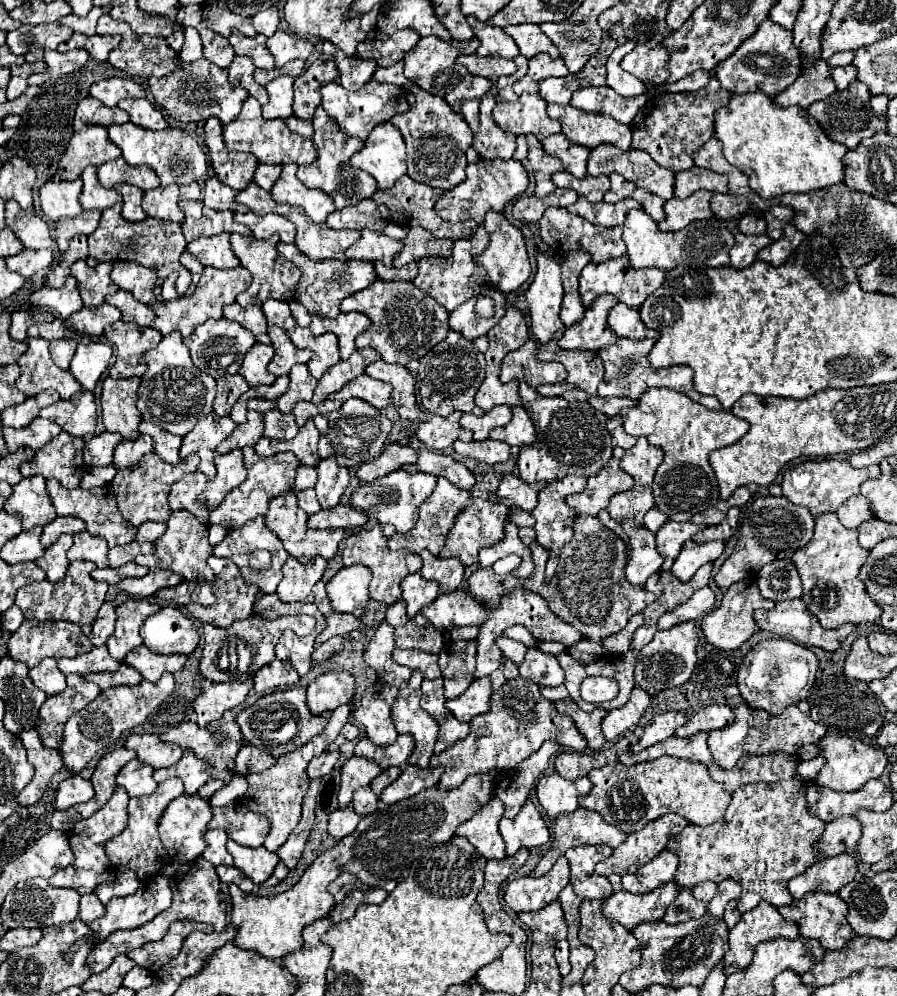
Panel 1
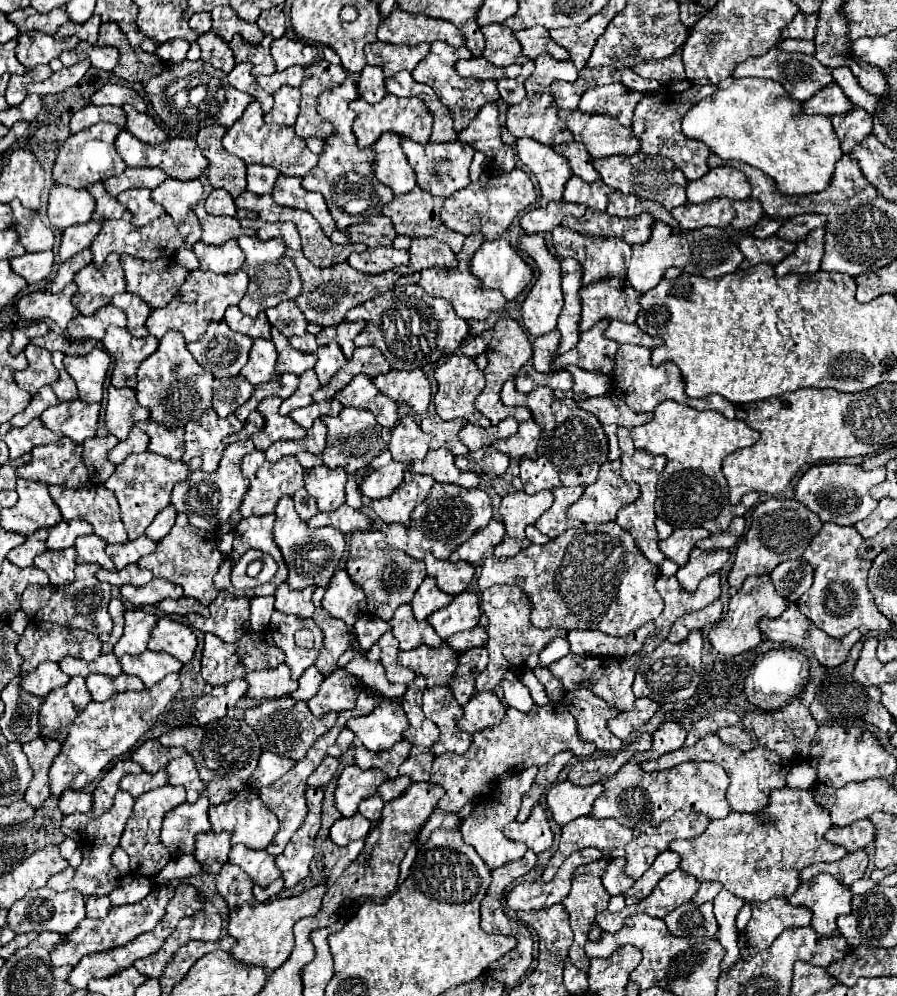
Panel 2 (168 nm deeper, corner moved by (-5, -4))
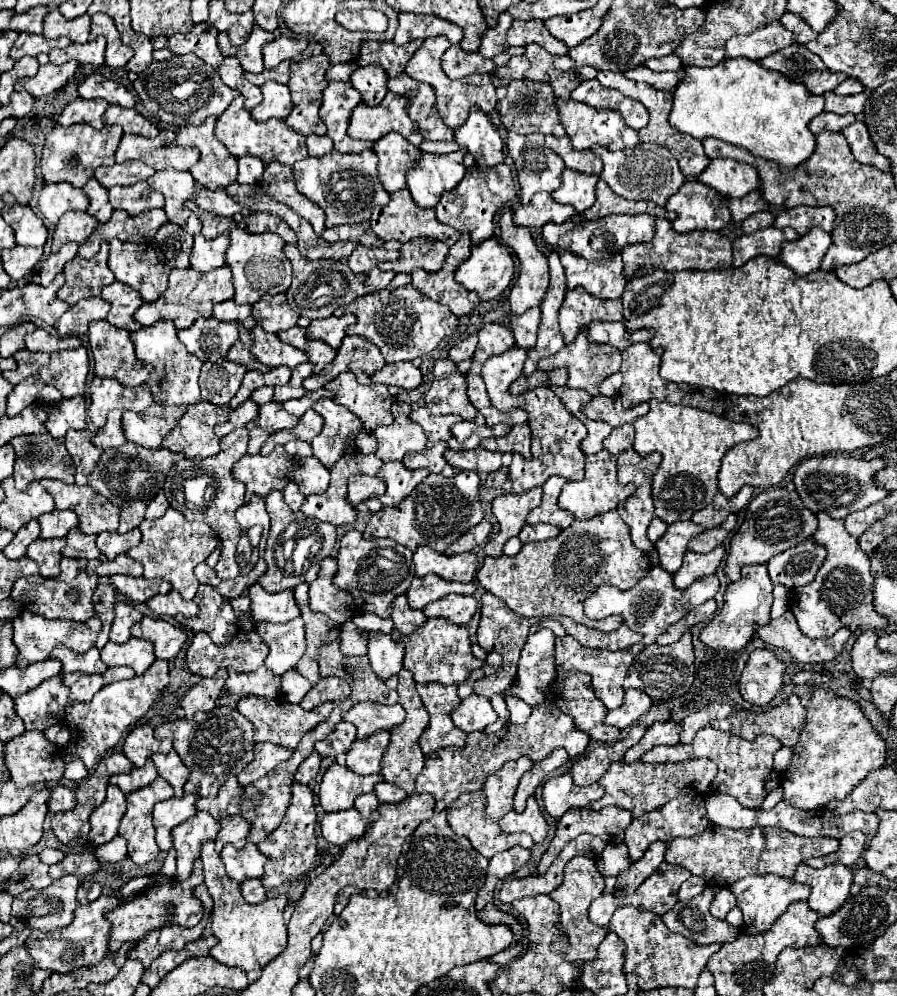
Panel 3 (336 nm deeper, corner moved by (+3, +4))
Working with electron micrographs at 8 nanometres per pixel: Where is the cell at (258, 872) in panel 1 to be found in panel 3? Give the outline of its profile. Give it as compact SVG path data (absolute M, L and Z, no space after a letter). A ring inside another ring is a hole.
M246 843L242 849L226 845L220 855L226 865L226 873L236 883L242 883L246 879L260 879L264 873L264 865L268 861L252 843Z

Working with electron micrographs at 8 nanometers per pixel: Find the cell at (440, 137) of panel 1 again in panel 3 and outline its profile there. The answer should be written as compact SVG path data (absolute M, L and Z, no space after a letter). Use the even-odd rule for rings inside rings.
M464 151L448 155L428 155L422 153L414 171L408 173L408 191L412 199L422 209L432 209L438 205L442 193L454 189L464 177Z

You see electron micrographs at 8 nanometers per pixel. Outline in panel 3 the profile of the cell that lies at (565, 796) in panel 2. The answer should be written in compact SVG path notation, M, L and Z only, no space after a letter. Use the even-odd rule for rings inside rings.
M570 773L566 775L558 775L558 777L550 777L544 785L544 807L546 811L554 817L560 819L560 815L564 815L568 809L572 807L588 807L592 801L600 799L604 795L604 789L594 783L590 787L578 787L574 785Z

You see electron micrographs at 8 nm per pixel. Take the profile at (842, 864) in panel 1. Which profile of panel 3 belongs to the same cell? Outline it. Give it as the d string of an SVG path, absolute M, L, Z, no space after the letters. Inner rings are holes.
M850 833L840 839L840 847L836 853L828 855L828 857L820 857L820 859L806 859L804 863L810 867L816 867L816 869L822 869L824 865L830 865L830 863L842 863L842 865L854 867L858 857L864 851L864 845L866 845L864 833Z

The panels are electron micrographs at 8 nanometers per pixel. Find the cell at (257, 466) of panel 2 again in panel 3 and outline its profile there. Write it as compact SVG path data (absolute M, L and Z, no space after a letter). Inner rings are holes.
M278 445L270 455L244 455L232 469L234 479L246 485L246 501L252 495L266 495L272 489L284 489L290 483L292 457Z

